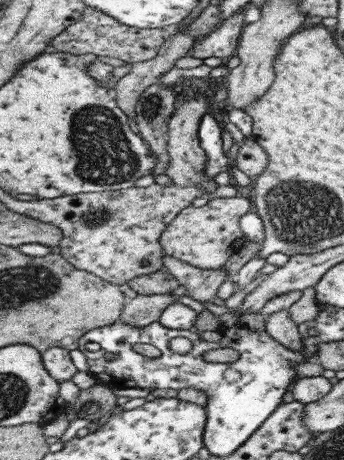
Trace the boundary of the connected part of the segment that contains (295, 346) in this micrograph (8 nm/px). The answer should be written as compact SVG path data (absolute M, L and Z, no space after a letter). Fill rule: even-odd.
M279 309L264 316L264 329L271 339L289 351L301 351L301 336L298 327L291 321L287 309Z

